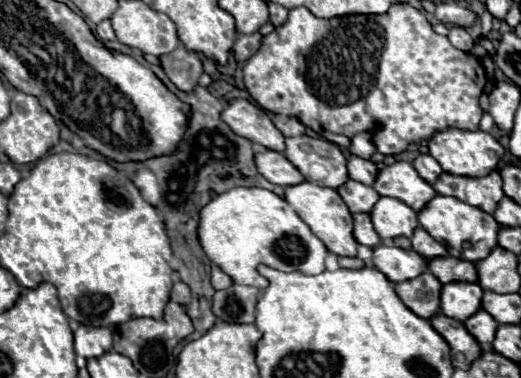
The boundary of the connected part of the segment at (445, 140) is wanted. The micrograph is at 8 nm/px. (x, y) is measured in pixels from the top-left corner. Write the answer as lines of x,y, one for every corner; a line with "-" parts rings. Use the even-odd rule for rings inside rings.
455,127
437,131
429,139
427,147
429,147
429,155
437,159
443,171
453,175
467,175
467,177
481,177
481,175
487,175
489,171
495,171
499,159
505,153
505,149
499,145
499,141
493,135
485,131
463,131

